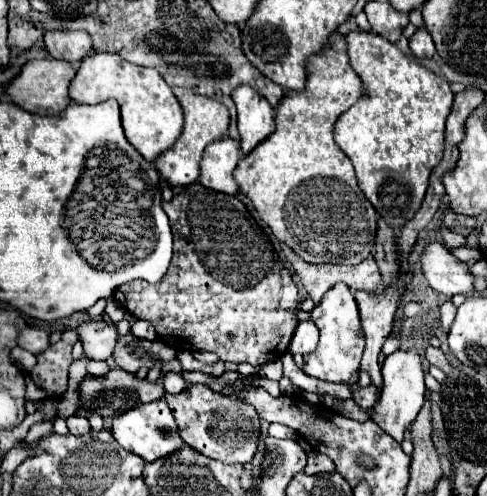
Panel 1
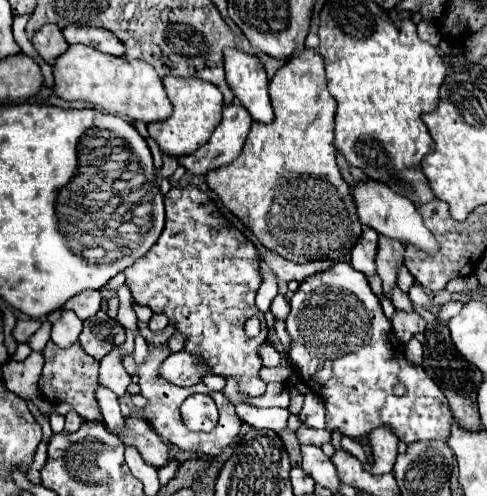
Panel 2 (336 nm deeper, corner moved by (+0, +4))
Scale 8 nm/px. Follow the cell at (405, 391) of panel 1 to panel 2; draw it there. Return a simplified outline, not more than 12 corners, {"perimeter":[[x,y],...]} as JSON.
{"perimeter":[[384,424],[368,434],[370,472],[392,472],[398,436]]}

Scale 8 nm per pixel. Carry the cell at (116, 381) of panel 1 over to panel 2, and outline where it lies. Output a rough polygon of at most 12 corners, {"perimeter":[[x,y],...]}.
{"perimeter":[[188,352],[170,354],[160,368],[172,368],[172,384],[190,386],[202,376]]}

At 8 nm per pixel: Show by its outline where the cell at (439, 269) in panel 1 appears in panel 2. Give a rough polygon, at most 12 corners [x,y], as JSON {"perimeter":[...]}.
{"perimeter":[[358,184],[364,226],[428,256],[440,244],[410,200],[384,184]]}

